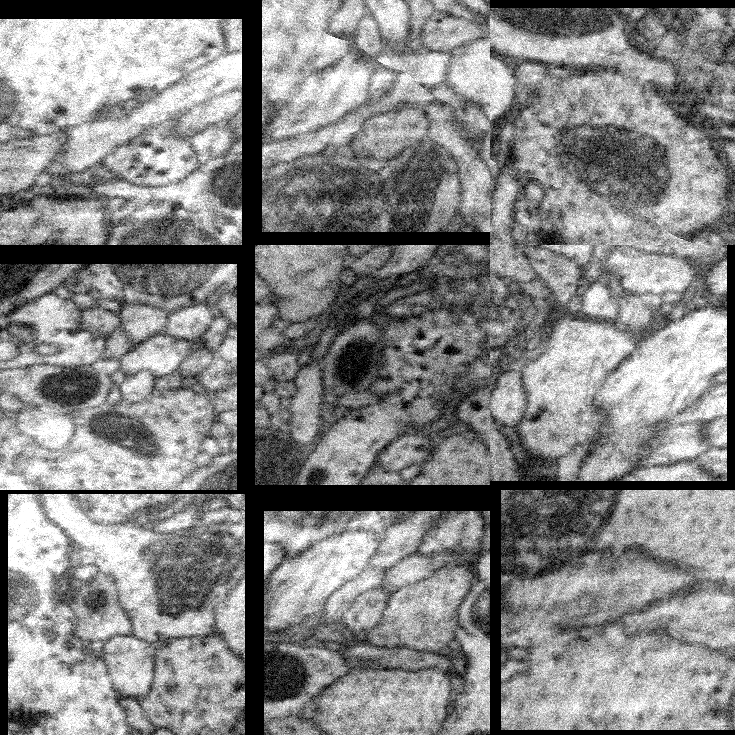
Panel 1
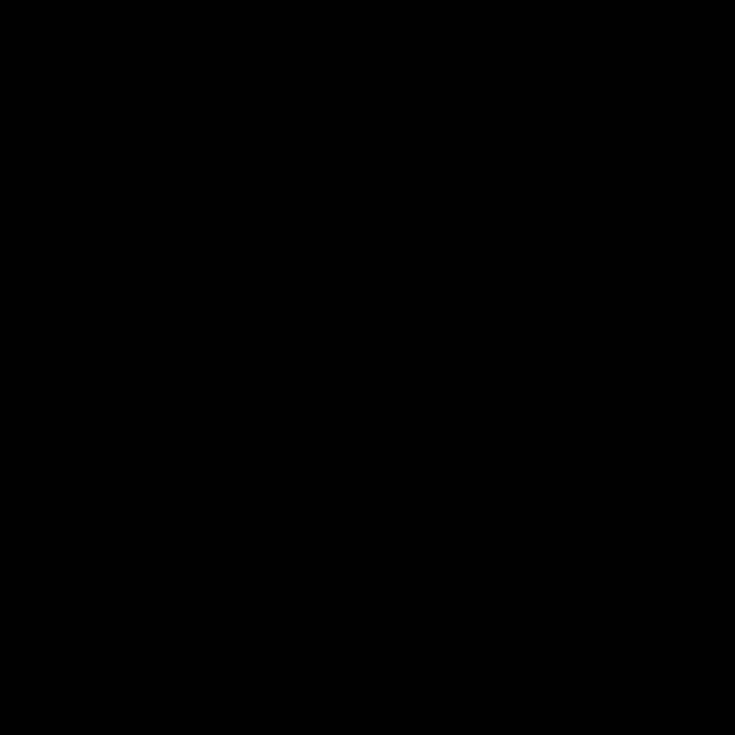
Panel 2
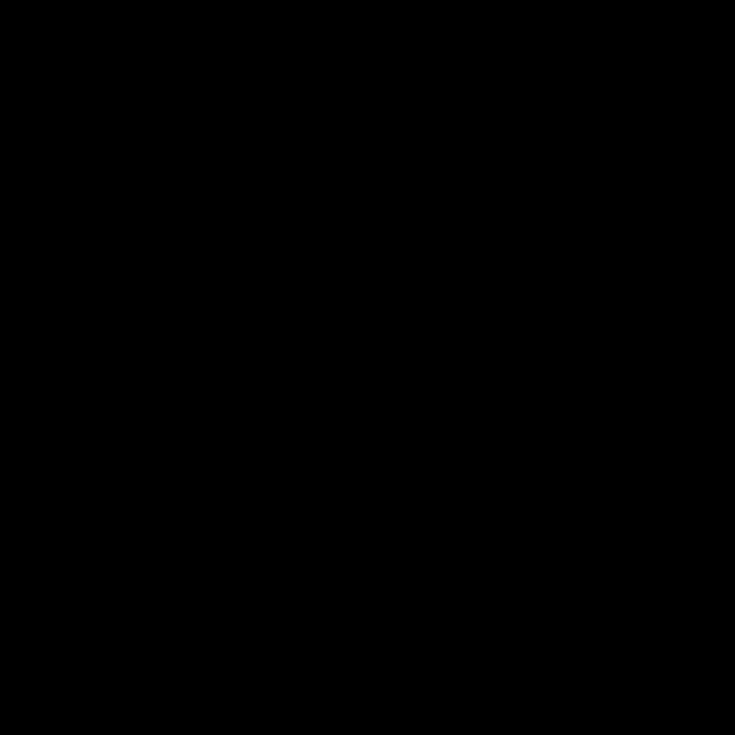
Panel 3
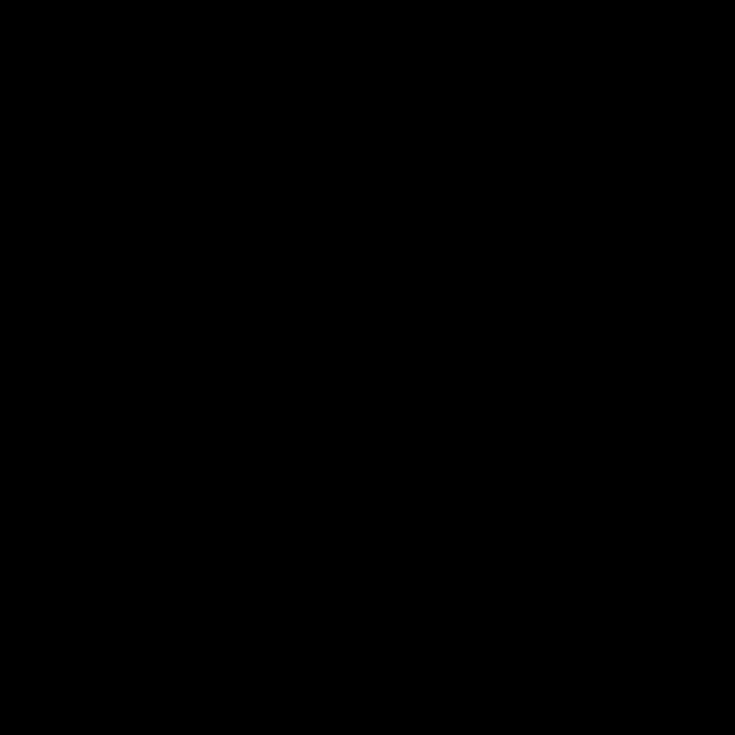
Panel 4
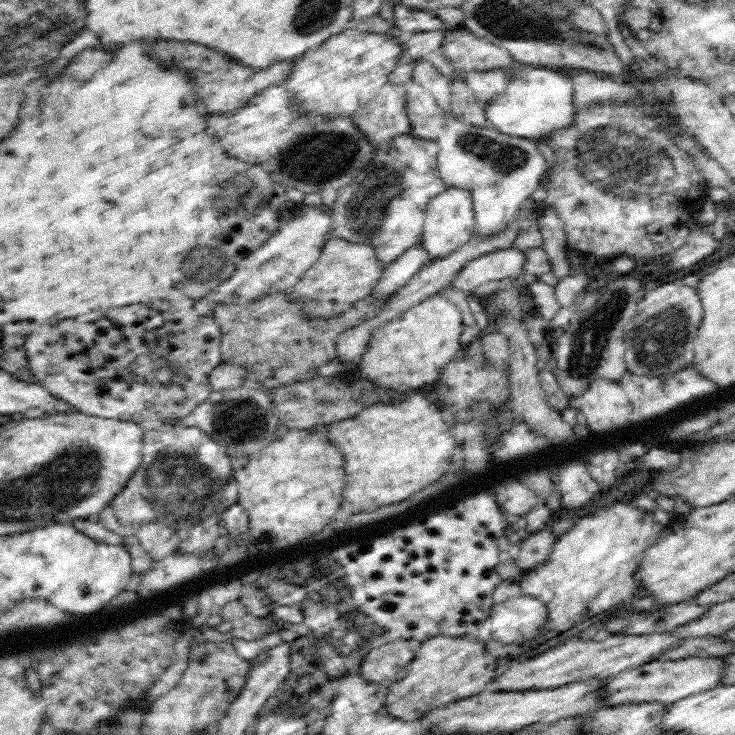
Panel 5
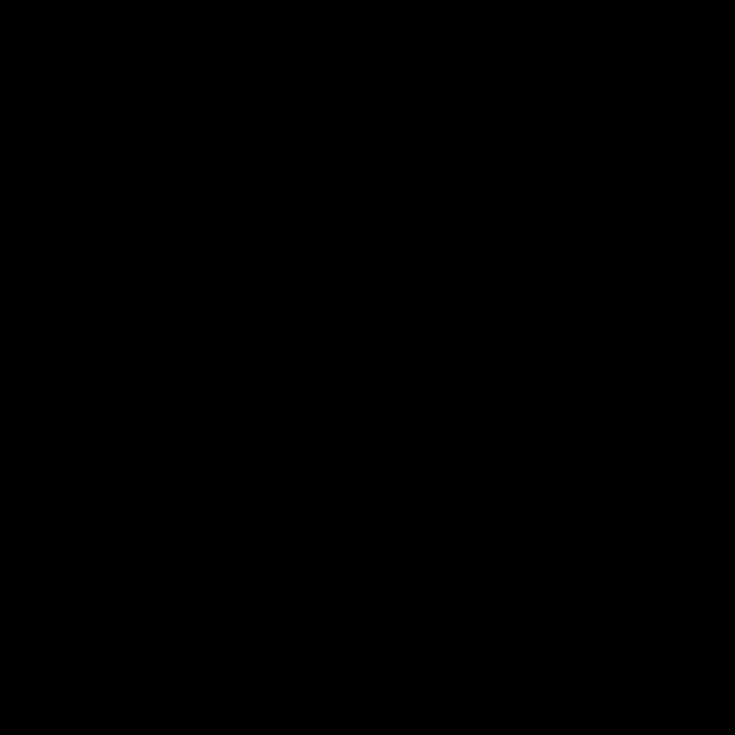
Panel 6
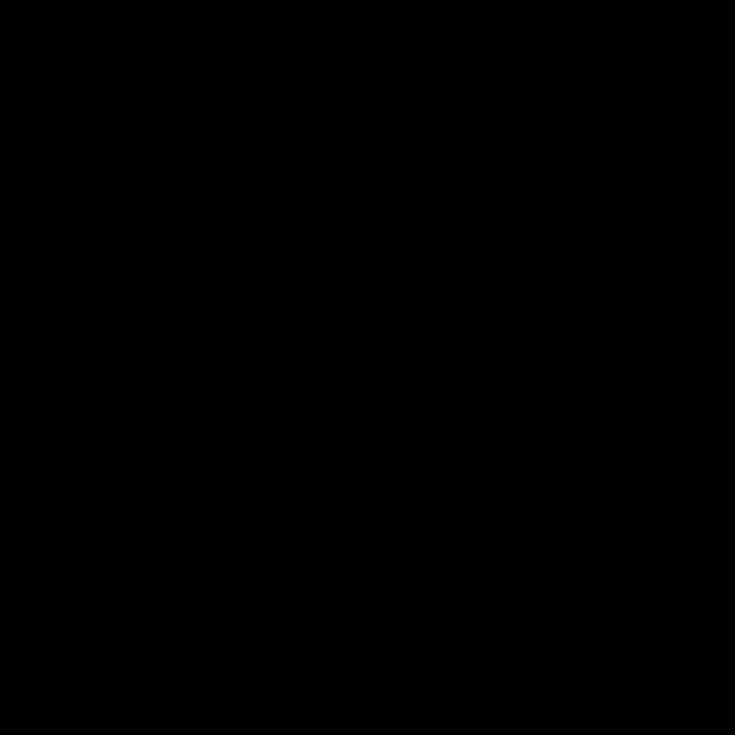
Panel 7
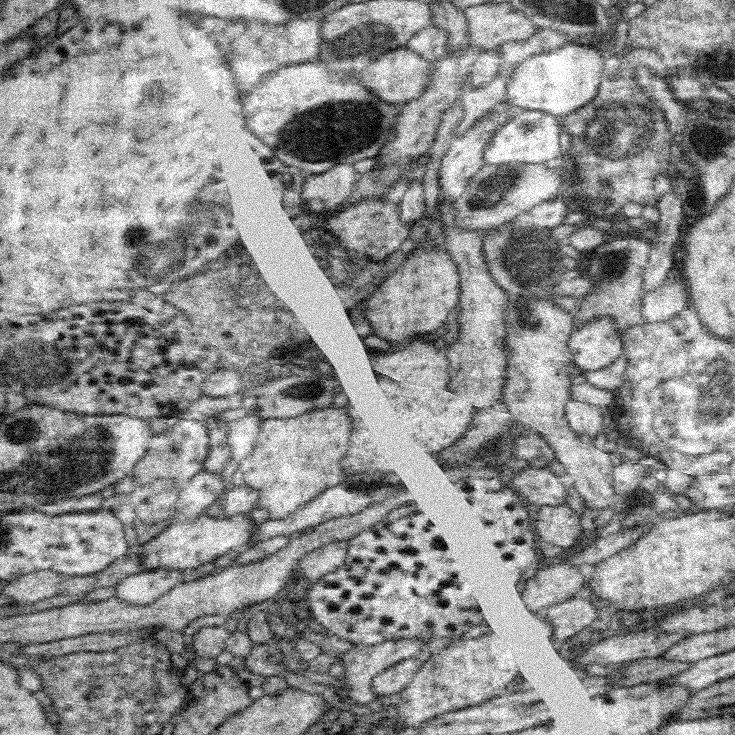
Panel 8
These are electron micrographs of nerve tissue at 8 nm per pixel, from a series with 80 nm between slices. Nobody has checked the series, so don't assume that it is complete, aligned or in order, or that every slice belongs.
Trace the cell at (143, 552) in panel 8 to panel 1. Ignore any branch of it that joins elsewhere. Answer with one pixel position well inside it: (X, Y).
(161, 356)

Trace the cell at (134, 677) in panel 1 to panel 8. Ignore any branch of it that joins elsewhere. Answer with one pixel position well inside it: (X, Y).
(596, 347)

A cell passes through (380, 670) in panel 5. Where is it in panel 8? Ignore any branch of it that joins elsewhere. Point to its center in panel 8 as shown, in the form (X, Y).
(398, 677)

